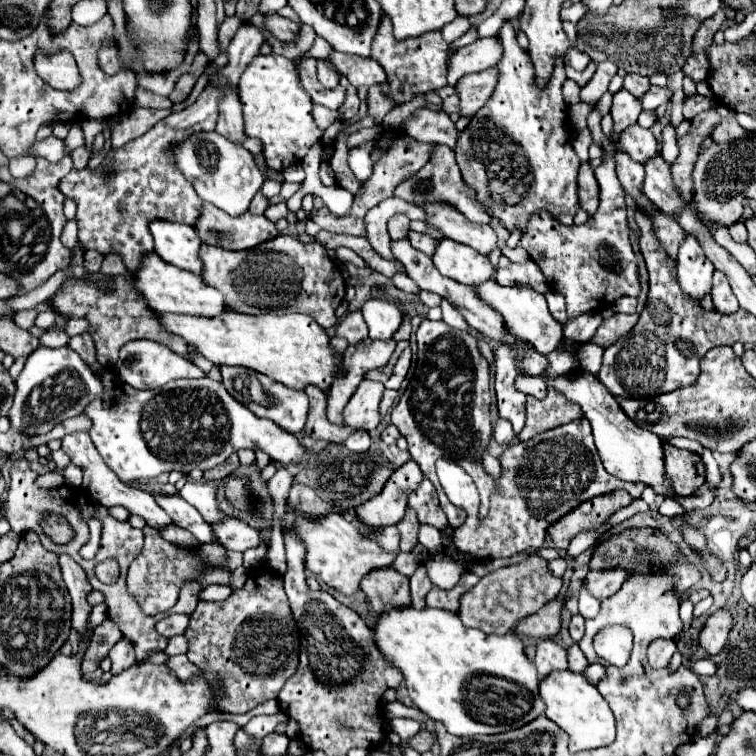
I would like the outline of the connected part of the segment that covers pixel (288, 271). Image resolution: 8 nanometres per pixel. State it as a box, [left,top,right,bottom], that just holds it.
[199,236,347,330]

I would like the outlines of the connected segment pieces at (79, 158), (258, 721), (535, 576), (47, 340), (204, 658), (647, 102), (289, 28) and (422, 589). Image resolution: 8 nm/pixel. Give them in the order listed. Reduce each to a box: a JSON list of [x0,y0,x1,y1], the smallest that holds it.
[[70,145,92,170],[243,712,287,738],[459,554,563,634],[39,314,69,348],[185,566,299,714],[641,86,671,110],[265,14,301,42],[411,566,429,610]]

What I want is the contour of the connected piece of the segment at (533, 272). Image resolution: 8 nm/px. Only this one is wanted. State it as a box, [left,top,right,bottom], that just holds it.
[495,260,549,294]

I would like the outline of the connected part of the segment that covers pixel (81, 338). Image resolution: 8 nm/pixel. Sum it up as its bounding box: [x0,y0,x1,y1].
[67,334,95,364]

